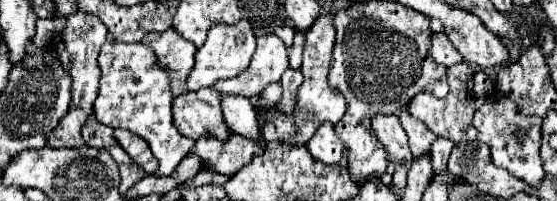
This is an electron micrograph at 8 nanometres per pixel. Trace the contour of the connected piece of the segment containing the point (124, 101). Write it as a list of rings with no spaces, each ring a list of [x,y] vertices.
[[[104,43],[98,55],[102,69],[100,91],[94,101],[94,115],[108,127],[122,128],[147,140],[159,162],[156,177],[166,177],[190,153],[194,141],[176,131],[172,121],[172,93],[168,75],[158,67],[156,55],[142,43]]]

